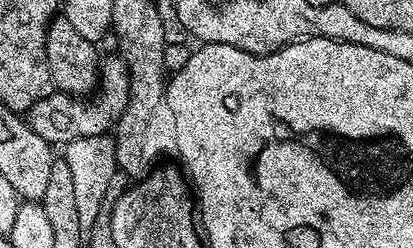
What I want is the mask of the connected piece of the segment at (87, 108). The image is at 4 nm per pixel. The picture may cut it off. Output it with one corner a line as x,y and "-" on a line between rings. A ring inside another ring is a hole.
113,55
108,58
106,56
102,60
99,92
89,100
54,91
51,95
36,101
29,109
27,114
29,126
33,128
35,135
39,135
54,147
64,147
70,141
84,137
106,136
116,126
129,102
129,72
122,57
-
93,99
94,101
89,101

